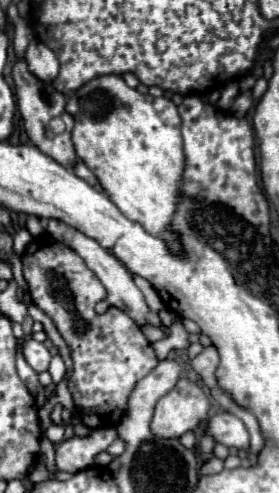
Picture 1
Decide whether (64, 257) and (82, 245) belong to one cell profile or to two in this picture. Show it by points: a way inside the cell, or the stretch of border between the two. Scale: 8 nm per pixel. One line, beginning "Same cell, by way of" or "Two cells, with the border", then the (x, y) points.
Two cells, with the border (45, 234), (53, 237), (55, 241), (67, 244), (84, 260), (86, 266), (94, 272), (104, 285), (104, 288), (106, 288), (106, 300)

